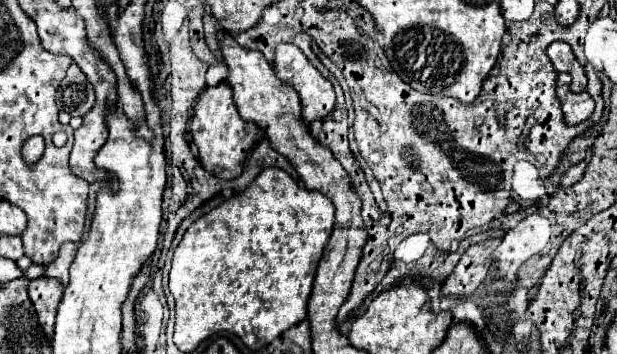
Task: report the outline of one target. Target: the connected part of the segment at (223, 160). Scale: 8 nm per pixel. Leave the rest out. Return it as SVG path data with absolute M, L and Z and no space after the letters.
M220 83L216 87L206 87L198 97L192 115L192 139L200 151L200 163L206 171L216 175L218 179L236 179L242 173L244 159L254 145L254 137L250 137L250 125L238 115L238 109L232 99L232 89L228 83Z

